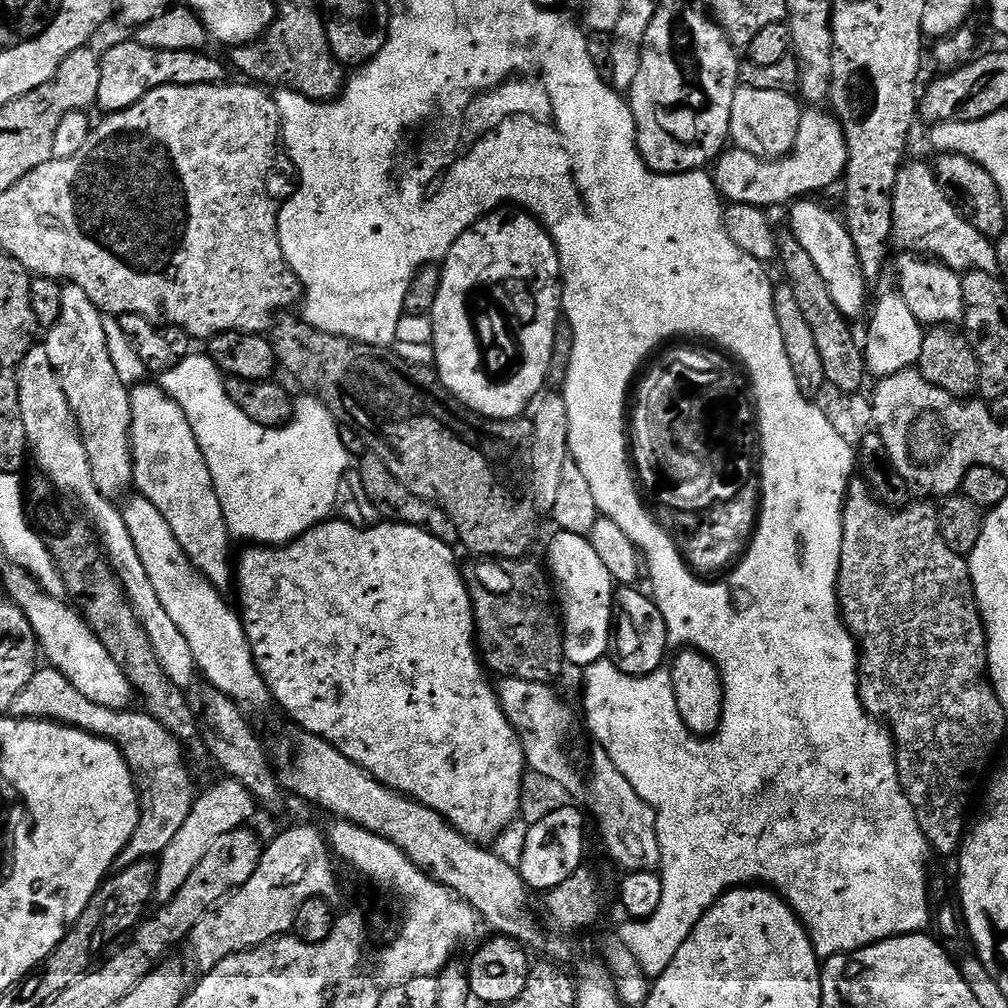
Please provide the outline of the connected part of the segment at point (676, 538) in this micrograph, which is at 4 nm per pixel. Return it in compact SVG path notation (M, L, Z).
M744 491L740 496L733 498L730 501L722 501L720 503L713 503L711 506L705 507L708 508L705 512L690 512L694 510L689 510L684 506L660 506L655 509L654 515L658 523L662 526L662 530L667 536L673 540L676 544L676 547L679 548L681 556L684 558L684 563L696 573L697 576L701 578L708 578L711 572L720 572L725 568L725 570L731 569L733 565L737 563L743 557L744 553L747 552L749 544L752 542L752 537L756 531L756 525L758 523L758 500L751 496L751 491Z

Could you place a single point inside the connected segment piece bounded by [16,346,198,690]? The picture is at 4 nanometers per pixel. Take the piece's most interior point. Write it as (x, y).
(49, 428)

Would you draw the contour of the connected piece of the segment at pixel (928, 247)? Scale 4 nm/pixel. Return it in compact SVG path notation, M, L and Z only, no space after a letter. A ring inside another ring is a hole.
M911 162L905 163L900 169L898 178L896 179L896 188L892 191L892 234L895 243L900 243L904 250L907 250L912 254L927 254L929 257L935 258L940 263L945 264L948 268L954 268L957 270L992 270L997 267L998 261L996 258L996 244L993 243L989 237L982 235L982 233L974 227L974 225L956 209L956 205L952 203L952 199L945 194L943 186L936 181L936 173L931 167L928 168L924 164L911 164Z

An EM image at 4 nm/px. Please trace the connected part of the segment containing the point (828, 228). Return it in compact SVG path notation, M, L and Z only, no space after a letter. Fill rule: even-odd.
M802 198L791 205L789 231L795 240L802 243L802 246L809 252L814 266L825 279L830 296L834 304L838 306L838 310L849 321L854 322L863 313L864 315L867 313L866 287L868 287L868 281L864 276L857 250L854 248L854 242L850 238L845 221L837 213L835 215L814 201L815 199L812 198Z

